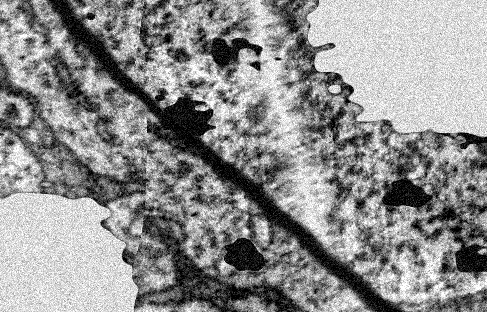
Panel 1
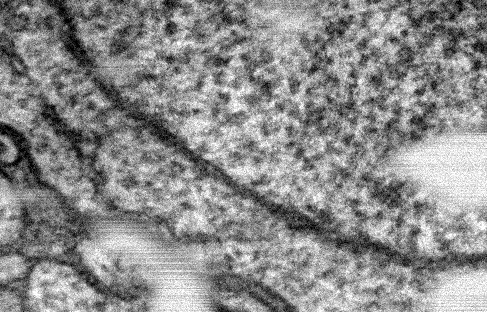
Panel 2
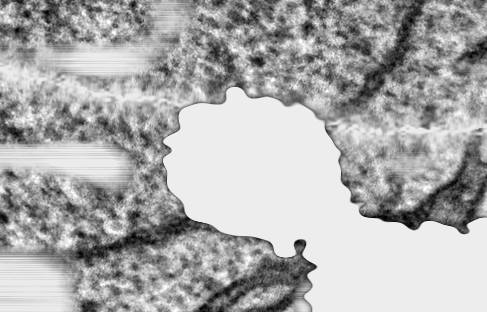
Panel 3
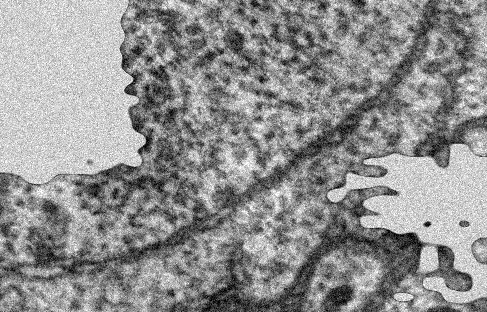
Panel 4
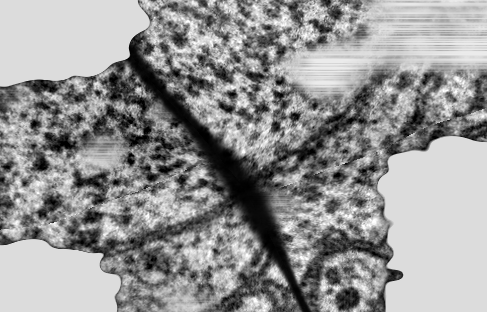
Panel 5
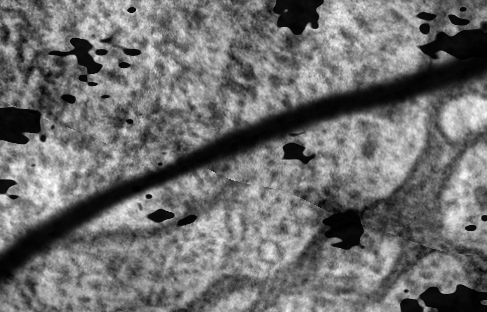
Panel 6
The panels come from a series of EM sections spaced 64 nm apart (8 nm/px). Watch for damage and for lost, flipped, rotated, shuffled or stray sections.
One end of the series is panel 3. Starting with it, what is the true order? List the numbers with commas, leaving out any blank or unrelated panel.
3, 2, 1, 6, 5, 4

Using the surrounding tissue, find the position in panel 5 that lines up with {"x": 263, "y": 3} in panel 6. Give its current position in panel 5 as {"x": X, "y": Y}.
{"x": 239, "y": 7}

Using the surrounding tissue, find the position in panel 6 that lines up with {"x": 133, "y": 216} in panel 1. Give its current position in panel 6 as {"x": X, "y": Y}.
{"x": 375, "y": 248}

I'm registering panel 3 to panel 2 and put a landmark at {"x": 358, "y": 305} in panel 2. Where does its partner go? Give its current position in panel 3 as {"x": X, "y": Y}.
{"x": 136, "y": 306}

